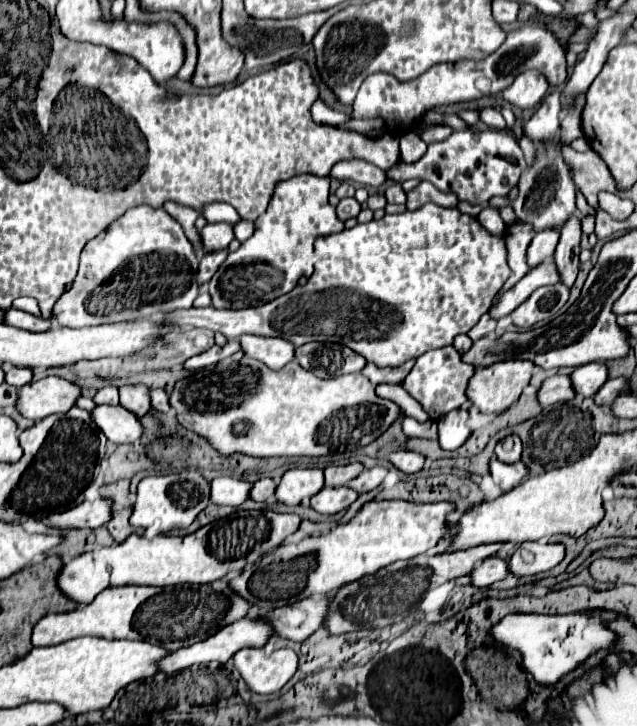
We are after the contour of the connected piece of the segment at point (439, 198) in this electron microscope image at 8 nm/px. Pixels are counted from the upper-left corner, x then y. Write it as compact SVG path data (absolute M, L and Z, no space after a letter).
M422 181L416 189L412 189L408 193L408 203L406 205L408 205L408 209L418 209L426 203L436 203L436 205L442 205L442 207L454 207L454 205L458 205L458 199L456 199L456 195L444 193L436 187L432 187L432 183Z

